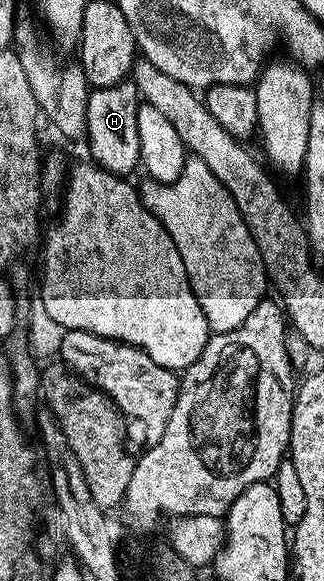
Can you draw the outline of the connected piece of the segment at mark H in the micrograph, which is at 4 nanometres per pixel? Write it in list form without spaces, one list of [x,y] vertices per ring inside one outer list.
[[[134,80],[119,81],[116,85],[92,89],[87,104],[87,135],[85,144],[91,148],[90,160],[100,169],[116,175],[131,175],[139,165],[137,111],[141,104],[139,86]]]

